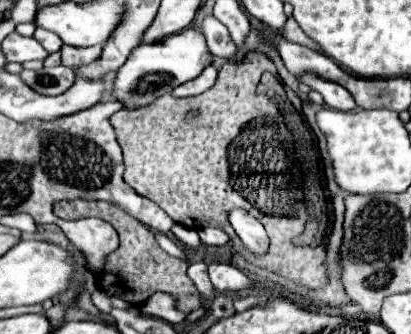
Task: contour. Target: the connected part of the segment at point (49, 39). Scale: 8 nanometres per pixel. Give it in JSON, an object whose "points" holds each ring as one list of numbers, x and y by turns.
{"points":[[37,28,35,34,33,34,33,38,35,38,47,52,57,52,57,50,63,46,61,38,59,38,55,32,49,32,49,30,43,30,43,28]]}

